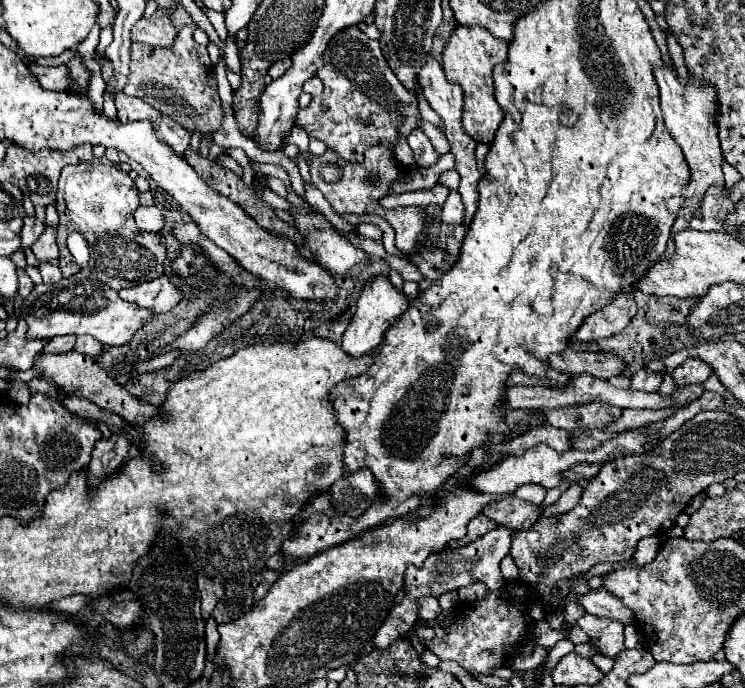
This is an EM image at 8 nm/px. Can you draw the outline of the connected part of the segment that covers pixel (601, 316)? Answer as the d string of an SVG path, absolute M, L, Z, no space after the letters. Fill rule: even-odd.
M620 293L608 307L600 309L600 311L592 313L588 319L584 319L580 331L574 337L582 343L612 337L614 333L620 333L634 315L636 315L634 297L630 293Z

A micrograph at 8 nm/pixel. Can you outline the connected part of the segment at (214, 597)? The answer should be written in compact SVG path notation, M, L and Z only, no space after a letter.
M206 577L198 579L198 587L200 587L200 595L202 595L202 619L206 621L210 617L210 613L212 613L212 609L216 607L216 603L224 597L222 595L224 589L220 585L214 585Z

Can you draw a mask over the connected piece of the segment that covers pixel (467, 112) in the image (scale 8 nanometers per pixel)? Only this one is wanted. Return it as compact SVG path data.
M458 25L452 31L450 41L444 45L444 51L442 51L442 69L446 73L446 79L452 83L458 83L464 91L464 109L462 109L464 131L474 141L488 143L488 145L492 143L494 133L504 119L504 111L494 99L492 69L496 63L502 63L506 59L506 51L508 51L506 41L496 39L482 27L466 27L466 25Z

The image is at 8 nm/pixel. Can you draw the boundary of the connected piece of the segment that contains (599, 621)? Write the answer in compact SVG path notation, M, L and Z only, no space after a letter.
M584 613L578 619L578 627L592 641L596 641L602 655L606 655L606 657L616 657L618 653L622 653L626 649L624 647L624 625L620 621Z

